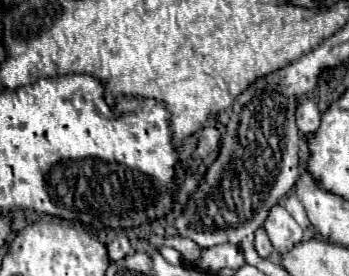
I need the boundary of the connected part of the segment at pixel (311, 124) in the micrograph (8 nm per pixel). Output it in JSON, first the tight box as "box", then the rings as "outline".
{"box":[296,99,320,133],"outline":[[[302,99],[296,107],[296,125],[302,133],[314,131],[320,125],[320,111],[314,99]]]}

